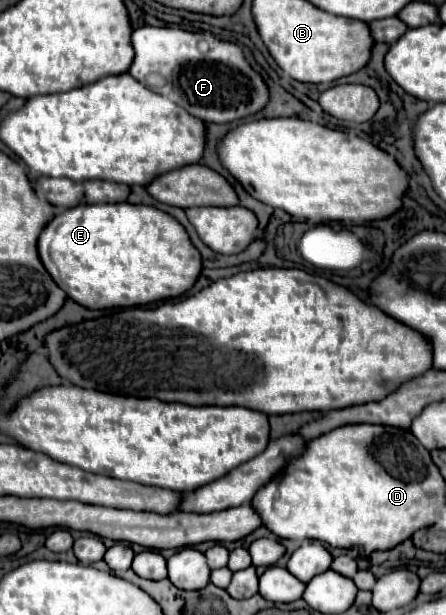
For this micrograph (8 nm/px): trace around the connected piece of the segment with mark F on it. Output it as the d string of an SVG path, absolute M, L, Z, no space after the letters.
M140 27L132 31L132 47L134 59L128 73L140 81L144 87L152 89L158 95L168 97L172 103L186 109L190 115L212 121L212 123L228 123L234 119L248 117L260 111L268 103L268 87L262 77L246 63L244 53L238 45L216 39L212 33L188 33L178 27Z

